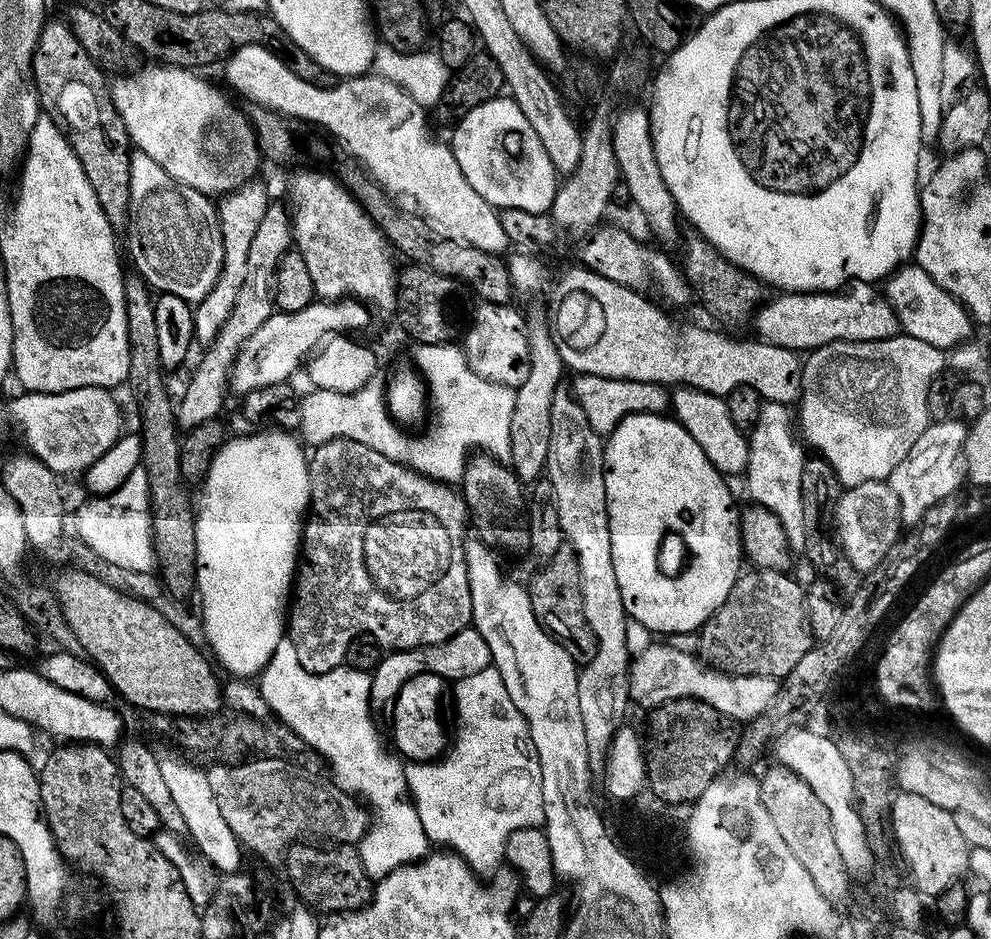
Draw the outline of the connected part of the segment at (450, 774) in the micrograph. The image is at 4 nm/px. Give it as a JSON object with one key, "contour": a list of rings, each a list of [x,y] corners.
{"contour":[[[495,666],[478,674],[461,676],[455,684],[456,712],[461,720],[453,744],[451,741],[449,750],[433,761],[407,763],[404,772],[429,843],[447,846],[467,861],[475,875],[490,878],[505,859],[504,843],[510,834],[522,828],[541,827],[544,823],[542,765],[533,750],[527,720],[510,700],[510,694],[506,694],[506,682],[502,682],[502,674]]]}

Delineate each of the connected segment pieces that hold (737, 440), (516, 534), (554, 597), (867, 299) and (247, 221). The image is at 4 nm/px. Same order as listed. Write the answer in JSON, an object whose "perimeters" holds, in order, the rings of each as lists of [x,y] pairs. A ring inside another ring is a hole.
{"perimeters":[[[[677,387],[671,393],[670,408],[675,420],[688,431],[690,438],[702,446],[702,454],[706,454],[706,458],[710,458],[712,465],[725,477],[733,478],[747,469],[749,437],[730,422],[730,414],[721,397],[699,392],[697,388]]],[[[476,455],[469,459],[462,477],[464,505],[468,507],[471,527],[472,524],[476,527],[475,535],[497,553],[509,552],[512,556],[519,552],[519,556],[527,553],[531,546],[531,534],[524,524],[520,525],[520,511],[524,508],[521,481],[516,479],[515,472],[507,463],[497,460],[495,456]]],[[[561,550],[543,569],[533,571],[530,578],[532,581],[527,581],[526,584],[530,606],[544,631],[549,632],[552,639],[557,640],[572,655],[573,660],[585,662],[594,658],[596,637],[583,614],[579,564],[573,553]]],[[[860,282],[851,290],[776,294],[772,301],[761,303],[755,309],[755,335],[768,344],[793,350],[815,350],[835,340],[881,339],[882,334],[889,331],[887,322],[880,320],[882,300],[868,288],[871,287],[867,283]],[[852,290],[853,292],[848,292]]],[[[249,181],[226,194],[217,205],[219,234],[222,240],[222,267],[216,275],[215,284],[209,294],[195,305],[192,312],[193,337],[198,344],[202,343],[202,346],[207,346],[213,341],[230,316],[238,295],[238,288],[246,277],[246,261],[250,243],[270,203],[265,184],[256,181]]]]}

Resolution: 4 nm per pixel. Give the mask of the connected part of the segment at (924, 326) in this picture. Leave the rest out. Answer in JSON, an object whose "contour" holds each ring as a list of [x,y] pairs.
{"contour":[[[915,262],[905,263],[896,269],[891,276],[887,277],[886,283],[883,285],[883,295],[886,297],[886,304],[896,311],[896,316],[900,319],[903,335],[913,336],[922,342],[930,342],[930,346],[941,350],[951,350],[961,341],[967,341],[973,334],[974,321],[971,316],[964,310],[964,305],[960,301],[954,299],[946,290],[942,290],[942,286],[938,286],[938,282],[934,282],[928,275],[921,270]]]}

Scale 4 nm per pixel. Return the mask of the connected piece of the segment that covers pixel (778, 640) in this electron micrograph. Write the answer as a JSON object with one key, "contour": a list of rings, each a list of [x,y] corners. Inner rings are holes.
{"contour":[[[759,568],[741,571],[734,582],[726,602],[710,614],[710,618],[698,629],[698,656],[709,668],[718,672],[727,672],[729,676],[774,676],[783,678],[798,665],[802,656],[814,645],[810,622],[806,618],[804,601],[804,584],[794,577],[787,576],[786,571],[777,568]]]}

